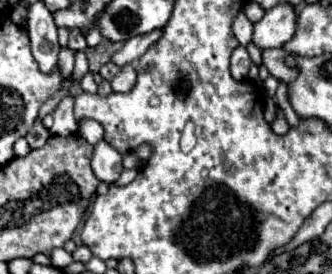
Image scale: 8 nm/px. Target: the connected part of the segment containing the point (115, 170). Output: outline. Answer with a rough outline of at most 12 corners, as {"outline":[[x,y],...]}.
{"outline":[[105,140],[95,144],[91,166],[101,182],[121,174],[121,154]]}

